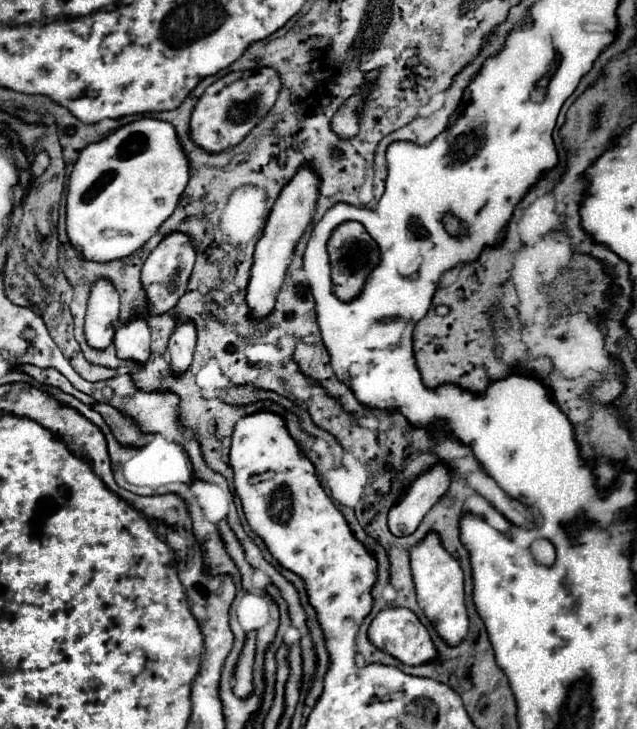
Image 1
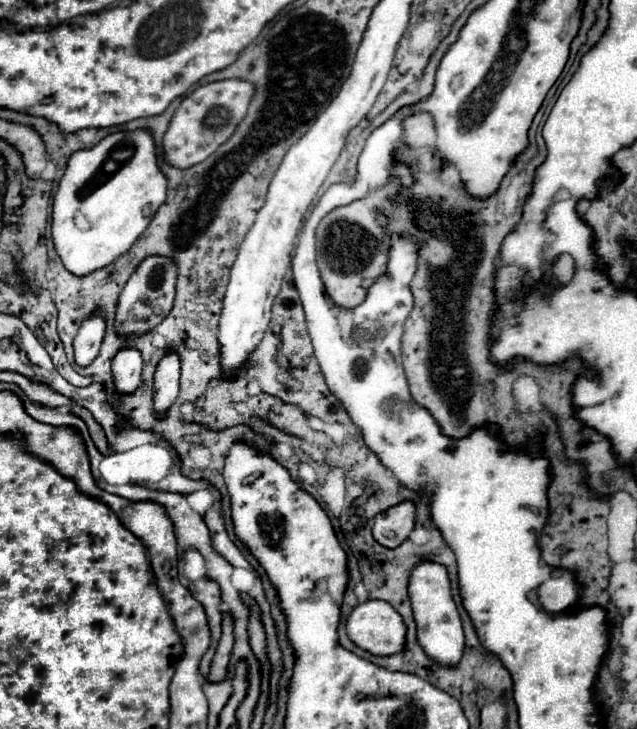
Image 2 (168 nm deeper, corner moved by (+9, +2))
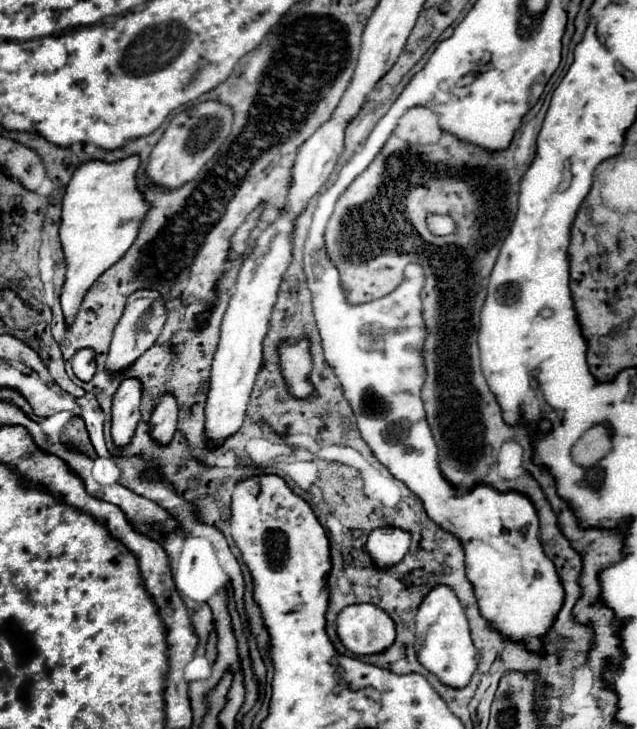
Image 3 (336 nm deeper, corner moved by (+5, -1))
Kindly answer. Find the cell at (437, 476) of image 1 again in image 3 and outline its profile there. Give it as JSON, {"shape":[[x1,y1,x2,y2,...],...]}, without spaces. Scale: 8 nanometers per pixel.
{"shape":[[380,527,374,529,368,537,366,551,376,559,378,567,392,567,396,565,410,547,412,535,398,527]]}

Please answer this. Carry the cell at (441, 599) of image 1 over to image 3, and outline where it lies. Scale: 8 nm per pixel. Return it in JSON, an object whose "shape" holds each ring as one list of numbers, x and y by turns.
{"shape":[[434,585,430,593,422,599,416,613,416,655,418,661,432,671,444,685,464,687,476,671,476,649,470,639,468,621,464,609,446,585]]}

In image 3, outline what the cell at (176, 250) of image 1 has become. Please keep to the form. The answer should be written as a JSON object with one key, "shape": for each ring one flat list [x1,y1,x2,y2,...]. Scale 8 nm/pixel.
{"shape":[[156,289,134,291,128,297,124,313,122,313,122,317,120,317,116,329,114,329,110,353,108,353,108,359,106,359,108,371,118,371,118,369,130,367,156,341,164,323,166,323,166,301,164,301,164,297]]}

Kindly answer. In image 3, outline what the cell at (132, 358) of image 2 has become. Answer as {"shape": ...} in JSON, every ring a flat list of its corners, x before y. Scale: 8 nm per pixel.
{"shape":[[126,377,118,385,112,403,112,439,118,447,132,439,132,431,140,421,140,397,142,383,136,377]]}

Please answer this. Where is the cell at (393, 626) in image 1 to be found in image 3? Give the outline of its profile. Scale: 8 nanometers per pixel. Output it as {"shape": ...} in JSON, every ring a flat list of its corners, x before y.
{"shape":[[360,603,340,611,338,635,354,655,372,655,386,651,394,643,396,625,384,609]]}

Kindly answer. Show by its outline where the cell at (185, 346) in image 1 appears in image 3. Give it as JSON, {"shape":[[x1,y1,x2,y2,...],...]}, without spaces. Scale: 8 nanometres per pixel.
{"shape":[[164,393,152,413,150,419,150,431,152,437,158,443,168,443,174,433,176,433,176,423,178,423,178,403,176,397,170,393]]}

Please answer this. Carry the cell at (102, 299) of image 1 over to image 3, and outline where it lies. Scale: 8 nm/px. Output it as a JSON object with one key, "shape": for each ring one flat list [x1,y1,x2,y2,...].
{"shape":[[94,349,76,351,76,355,72,357,72,369,74,369,78,379,82,379,82,381,92,379,92,375,96,371,96,359,94,357,96,357]]}

